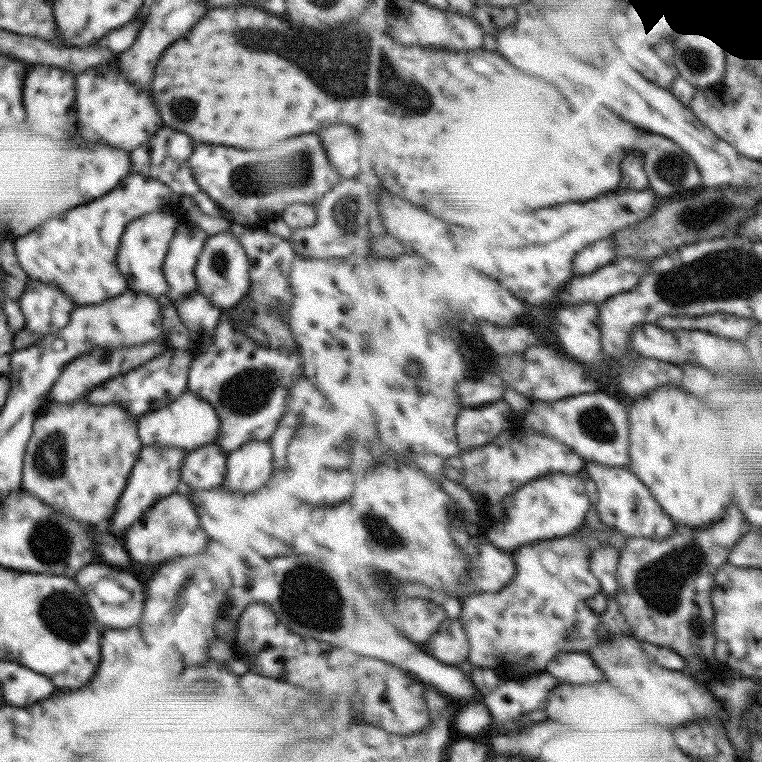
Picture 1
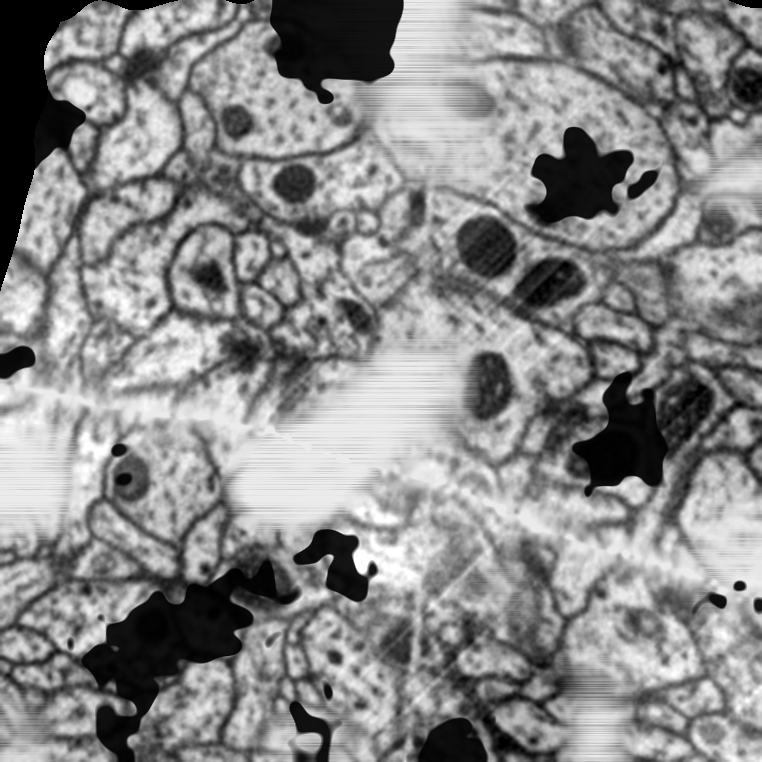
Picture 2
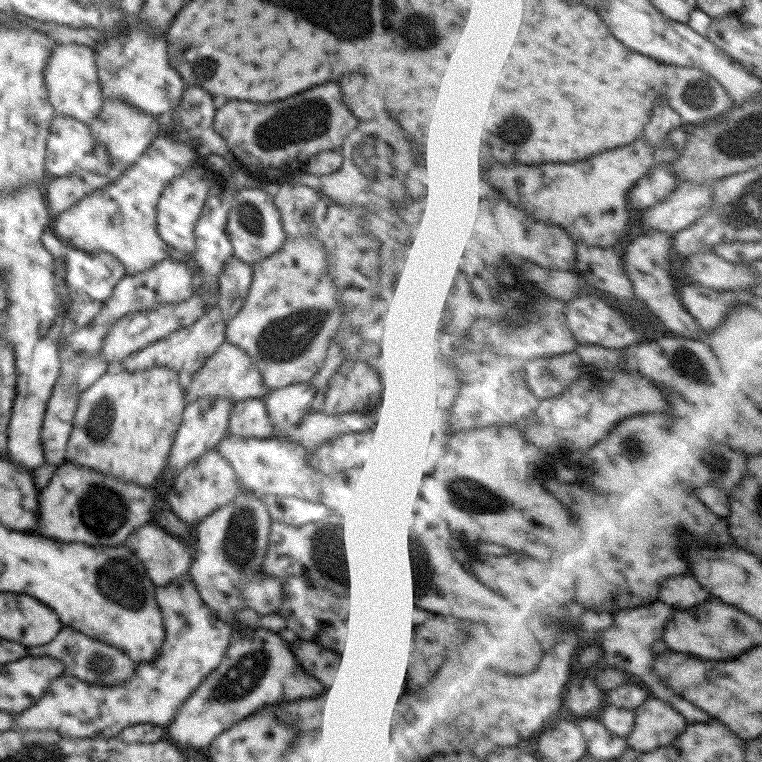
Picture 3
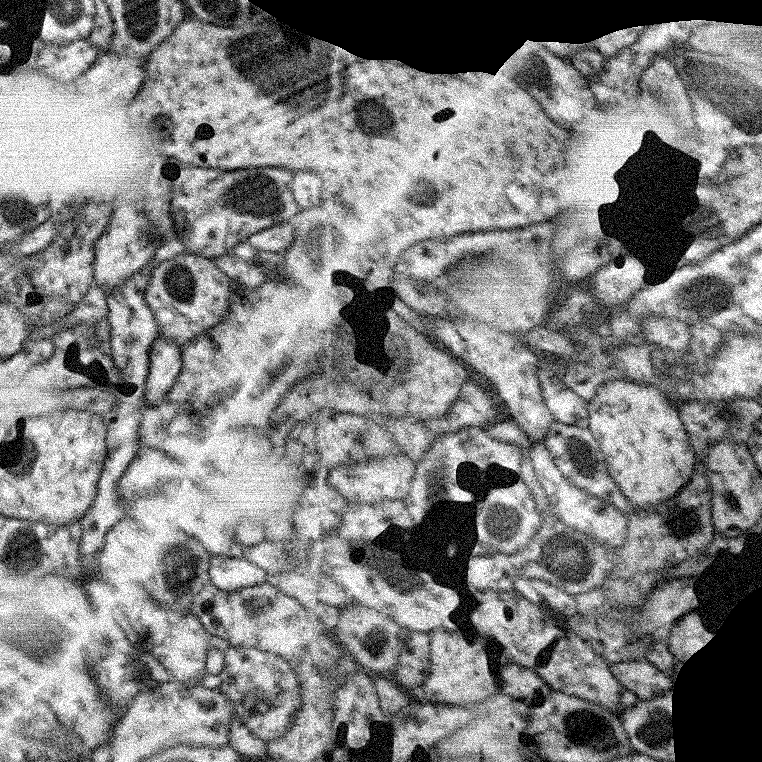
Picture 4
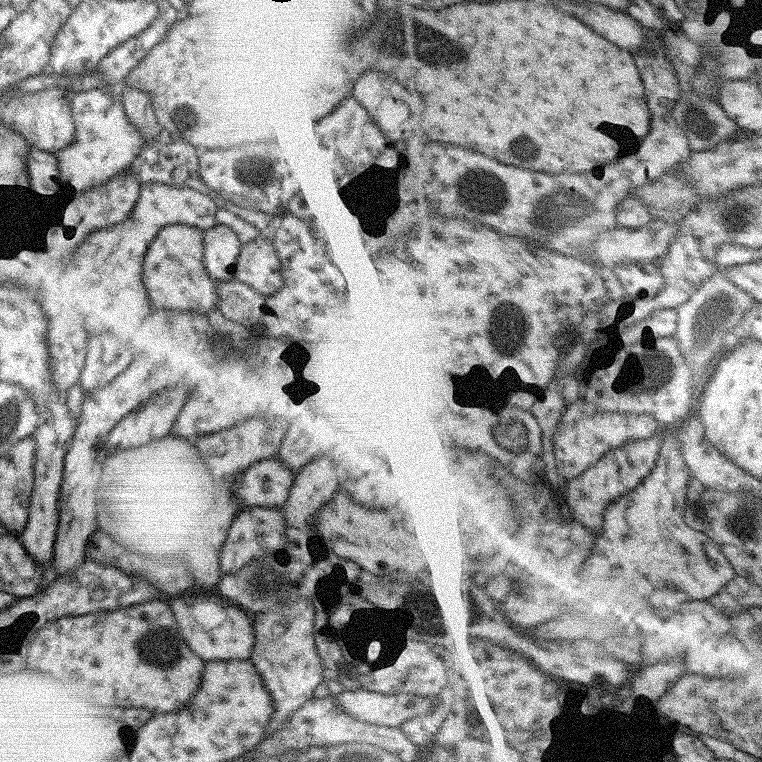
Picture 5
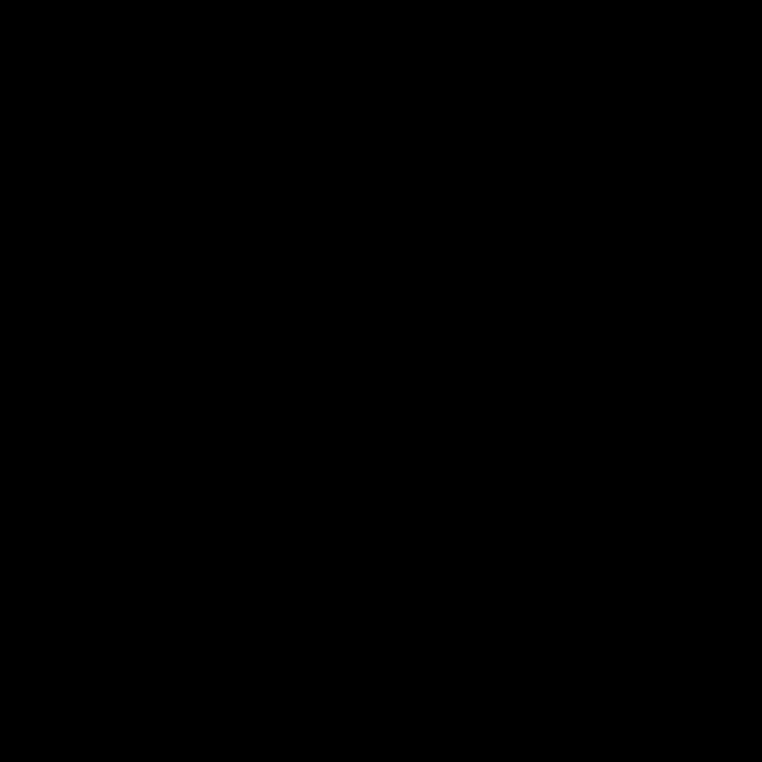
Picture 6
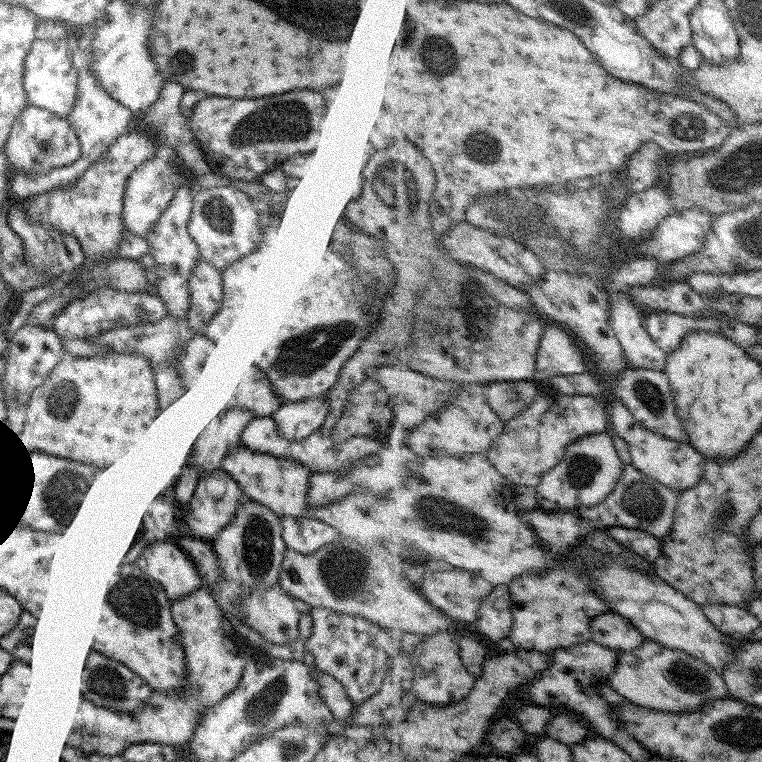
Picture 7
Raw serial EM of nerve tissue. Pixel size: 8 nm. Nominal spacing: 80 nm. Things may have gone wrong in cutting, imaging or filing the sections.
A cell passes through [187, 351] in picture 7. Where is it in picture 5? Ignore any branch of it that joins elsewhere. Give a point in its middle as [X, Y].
[229, 454]

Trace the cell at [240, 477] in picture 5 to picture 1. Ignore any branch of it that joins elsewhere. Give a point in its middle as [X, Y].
[201, 469]

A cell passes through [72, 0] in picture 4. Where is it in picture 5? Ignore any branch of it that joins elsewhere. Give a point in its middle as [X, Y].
[98, 25]

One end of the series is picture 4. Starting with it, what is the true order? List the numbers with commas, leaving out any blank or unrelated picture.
4, 7, 3, 1, 5, 2

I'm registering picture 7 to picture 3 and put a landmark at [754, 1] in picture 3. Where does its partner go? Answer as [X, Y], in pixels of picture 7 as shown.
[747, 36]

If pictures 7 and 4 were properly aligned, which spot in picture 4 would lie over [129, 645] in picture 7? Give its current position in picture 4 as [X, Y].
[23, 684]

